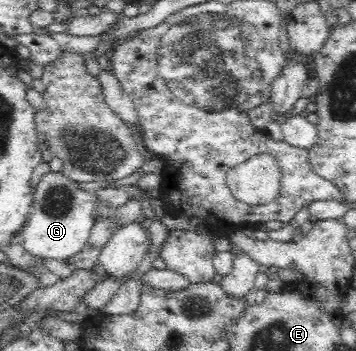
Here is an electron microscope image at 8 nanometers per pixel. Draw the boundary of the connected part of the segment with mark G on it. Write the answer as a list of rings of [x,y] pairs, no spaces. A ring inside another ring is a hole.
[[[49,171],[41,178],[35,188],[35,200],[32,204],[30,219],[22,232],[22,247],[32,257],[66,261],[78,255],[88,243],[94,226],[94,196],[77,188],[74,181],[62,175],[62,172]]]

